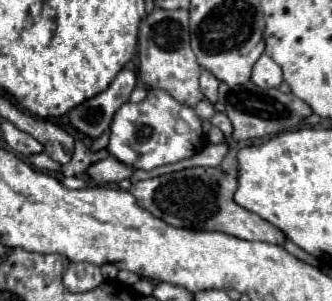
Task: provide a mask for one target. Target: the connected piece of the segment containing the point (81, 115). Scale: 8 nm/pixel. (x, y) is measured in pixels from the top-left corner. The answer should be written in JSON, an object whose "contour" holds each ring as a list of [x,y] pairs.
{"contour":[[[123,68],[105,92],[85,100],[83,104],[75,106],[69,112],[71,126],[89,136],[91,140],[97,140],[109,128],[115,110],[129,100],[135,82],[137,82],[135,74]]]}

